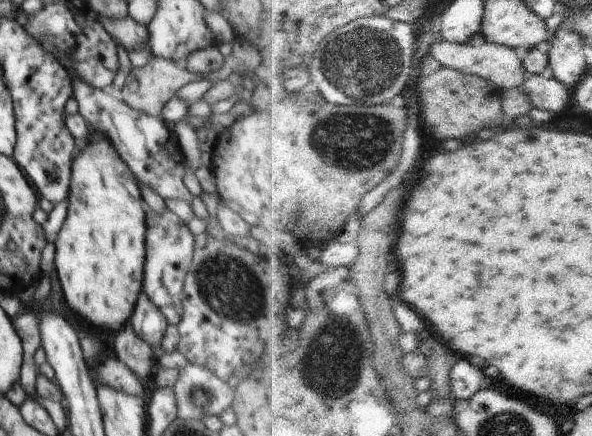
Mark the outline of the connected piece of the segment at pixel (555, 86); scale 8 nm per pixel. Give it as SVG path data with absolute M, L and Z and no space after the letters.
M532 74L521 87L529 94L535 108L557 113L565 111L569 96L573 95L573 90L565 82L549 74Z

